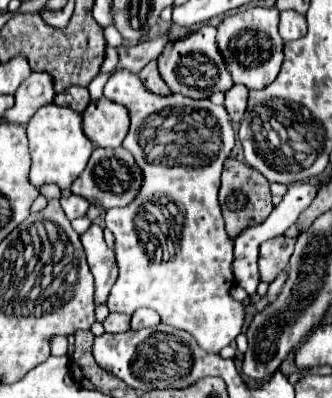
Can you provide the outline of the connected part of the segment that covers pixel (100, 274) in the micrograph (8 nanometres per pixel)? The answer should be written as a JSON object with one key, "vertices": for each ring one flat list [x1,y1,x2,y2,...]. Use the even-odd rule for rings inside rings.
{"vertices":[[92,224,82,236,82,246,88,258,88,266,90,272,94,274,94,282,96,282,96,296,94,302,102,304,108,298,108,292,118,276,118,268,116,268,116,258,114,252,106,246,104,236,102,236,102,228,98,224]]}

